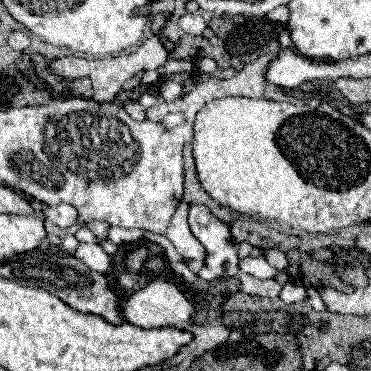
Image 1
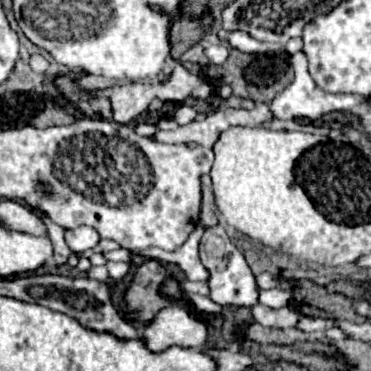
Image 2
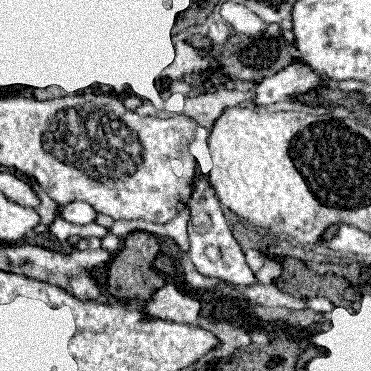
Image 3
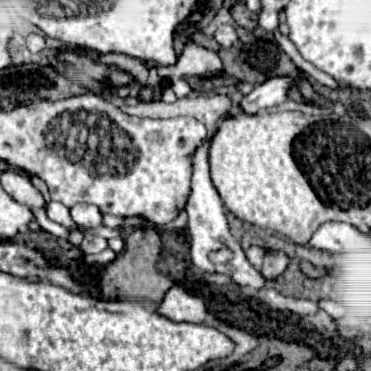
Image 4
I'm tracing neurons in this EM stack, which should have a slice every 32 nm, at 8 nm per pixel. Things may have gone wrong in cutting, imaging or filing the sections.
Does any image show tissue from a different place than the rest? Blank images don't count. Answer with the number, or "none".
none

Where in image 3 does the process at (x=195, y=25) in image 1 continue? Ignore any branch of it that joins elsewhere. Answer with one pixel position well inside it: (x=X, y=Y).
(x=220, y=33)

